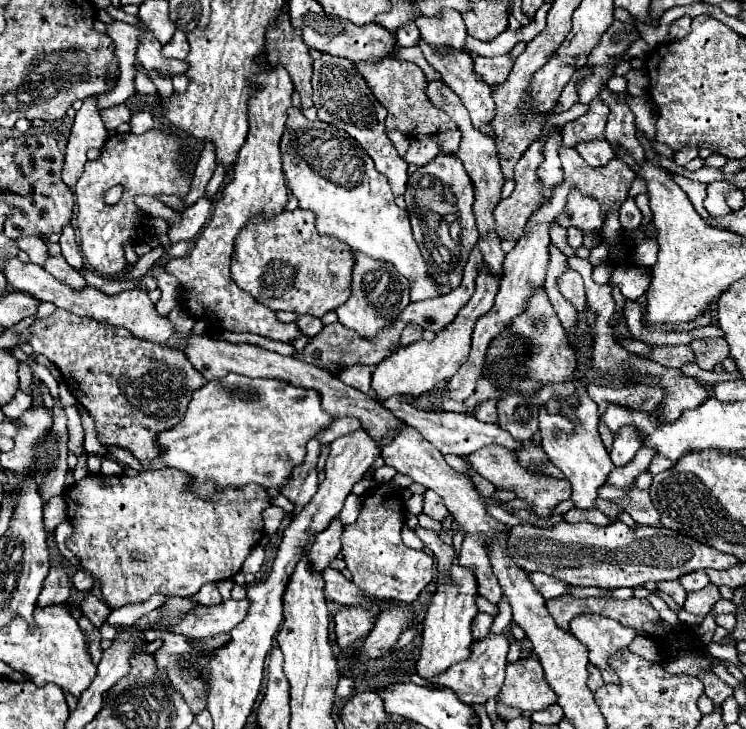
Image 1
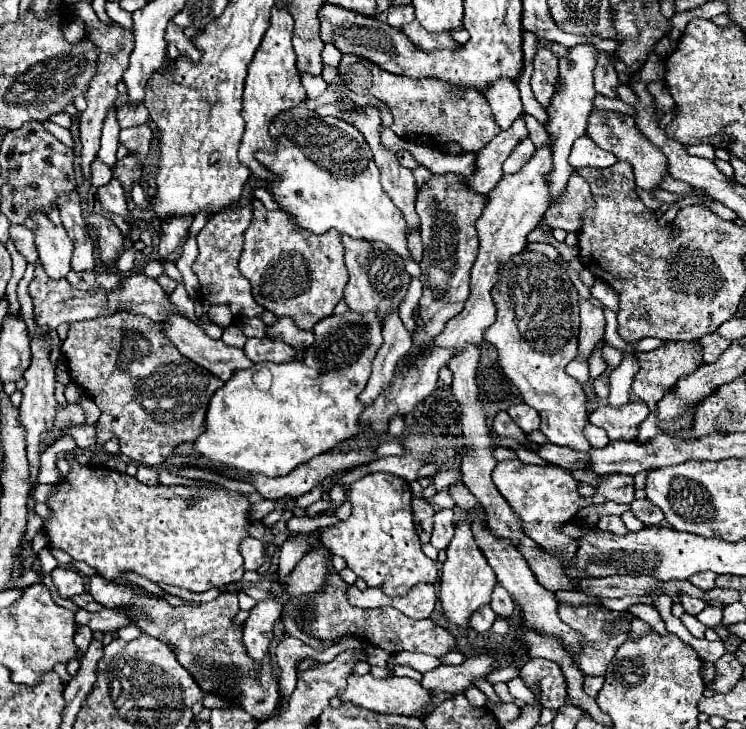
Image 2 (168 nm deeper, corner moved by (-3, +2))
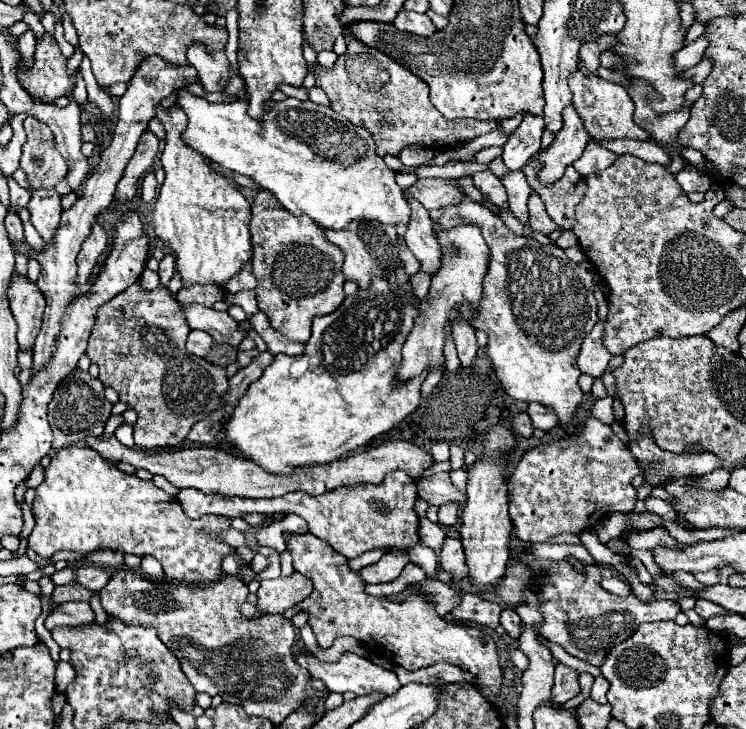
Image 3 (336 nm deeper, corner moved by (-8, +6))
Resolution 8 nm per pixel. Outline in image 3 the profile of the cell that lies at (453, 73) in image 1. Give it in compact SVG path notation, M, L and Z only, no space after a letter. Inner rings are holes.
M400 10L392 24L398 30L420 34L420 36L432 36L432 32L436 32L432 20L426 14L418 14L418 12L410 12L410 10Z

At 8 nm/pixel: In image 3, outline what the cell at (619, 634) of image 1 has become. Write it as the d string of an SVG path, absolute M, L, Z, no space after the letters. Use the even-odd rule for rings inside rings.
M526 554L523 556L516 556L516 558L510 558L510 564L504 572L504 578L500 580L500 584L496 586L496 594L500 598L500 602L504 606L510 606L510 608L518 608L518 604L526 604L526 598L524 598L524 590L526 588L536 587L536 598L540 600L540 614L544 618L544 622L538 626L538 634L546 636L550 642L556 642L558 646L562 646L570 656L576 656L592 666L600 666L606 658L606 654L620 642L624 642L628 636L632 636L636 632L636 628L642 624L642 622L660 622L660 620L674 620L676 614L680 612L680 604L678 602L672 602L672 600L648 600L648 602L642 602L636 594L632 596L616 596L608 590L604 590L600 586L600 580L602 578L608 578L608 576L616 576L620 580L624 580L626 584L630 584L618 570L614 568L602 568L602 566L586 566L586 572L580 574L576 572L576 568L570 566L568 560L546 560L544 558L536 558L533 555ZM528 566L535 568L529 568ZM536 569L540 571L541 578L534 582L536 576Z

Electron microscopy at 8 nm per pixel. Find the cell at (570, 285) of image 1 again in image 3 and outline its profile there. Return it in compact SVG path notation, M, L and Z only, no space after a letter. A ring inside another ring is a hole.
M598 322L584 340L582 352L578 356L578 368L592 378L602 378L612 358L612 354L602 344L602 332L604 332L604 324Z

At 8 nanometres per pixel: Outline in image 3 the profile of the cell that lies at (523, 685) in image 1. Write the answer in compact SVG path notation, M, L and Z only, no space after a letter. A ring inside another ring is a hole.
M558 664L556 666L556 682L554 682L554 688L552 688L552 700L556 704L564 704L578 694L580 694L578 672L574 668Z

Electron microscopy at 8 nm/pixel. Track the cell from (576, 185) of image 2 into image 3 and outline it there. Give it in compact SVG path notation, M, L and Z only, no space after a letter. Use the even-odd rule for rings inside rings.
M532 160L524 164L522 172L526 174L526 180L534 192L540 194L548 216L564 230L570 230L574 224L574 208L580 204L586 192L586 180L574 170L574 166L568 166L564 176L556 184L542 184L538 180L542 164L538 160Z

